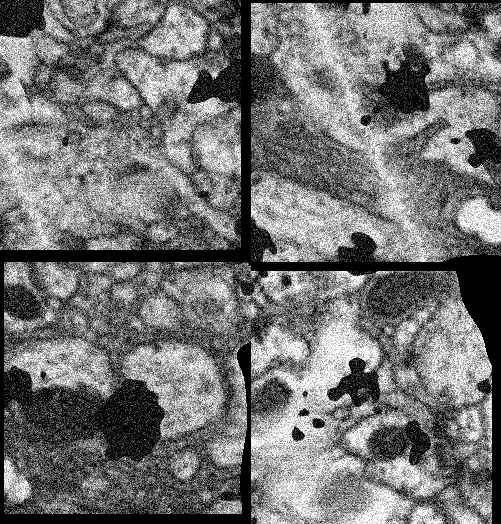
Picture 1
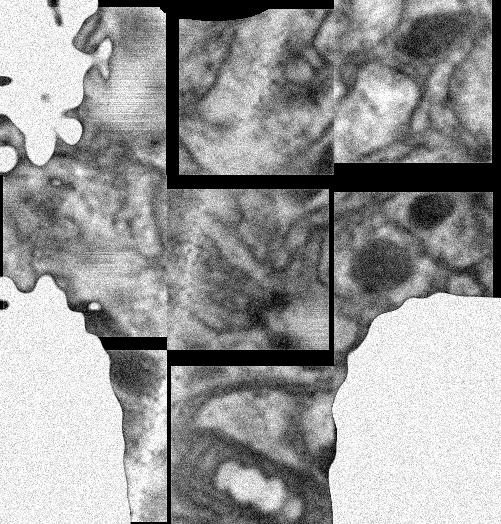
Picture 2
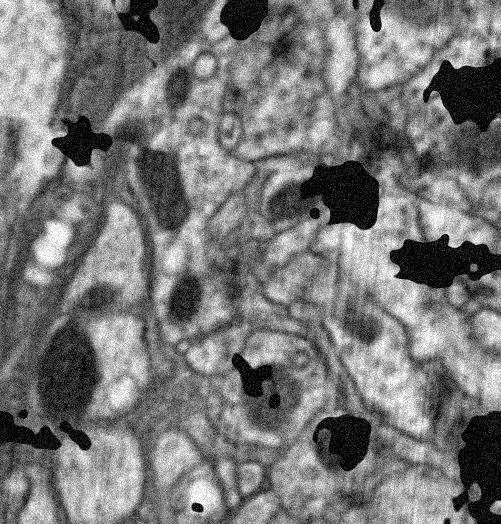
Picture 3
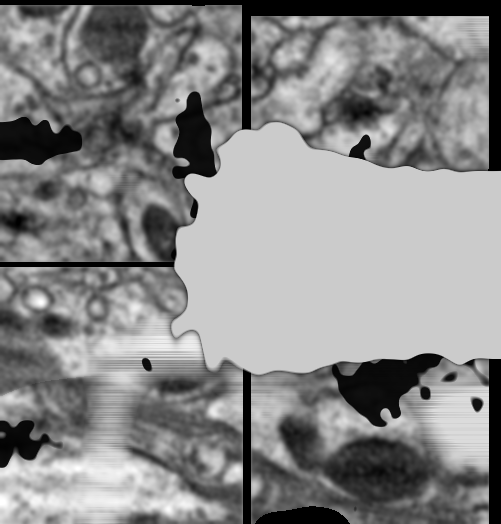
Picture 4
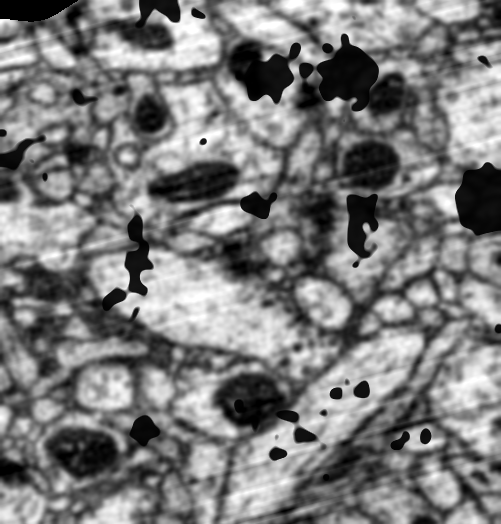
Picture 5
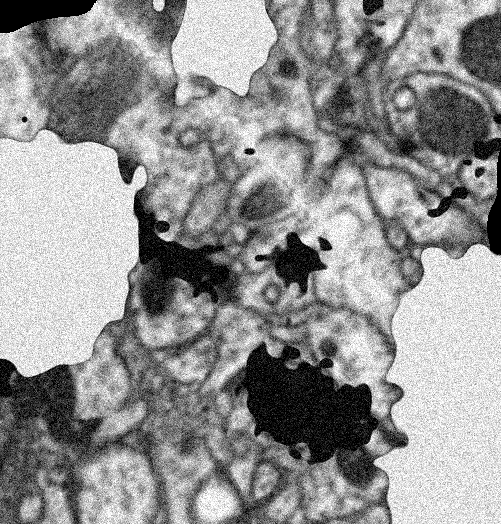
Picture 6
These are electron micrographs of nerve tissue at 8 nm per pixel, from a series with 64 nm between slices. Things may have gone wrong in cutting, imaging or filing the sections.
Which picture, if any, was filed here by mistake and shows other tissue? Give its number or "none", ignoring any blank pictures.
5

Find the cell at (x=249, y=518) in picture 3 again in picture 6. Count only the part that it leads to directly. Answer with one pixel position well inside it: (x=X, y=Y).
(x=277, y=511)

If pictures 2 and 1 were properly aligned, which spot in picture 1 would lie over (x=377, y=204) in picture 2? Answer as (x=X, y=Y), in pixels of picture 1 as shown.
(x=339, y=433)

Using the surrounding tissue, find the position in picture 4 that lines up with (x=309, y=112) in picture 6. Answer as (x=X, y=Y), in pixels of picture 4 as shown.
(x=96, y=171)

